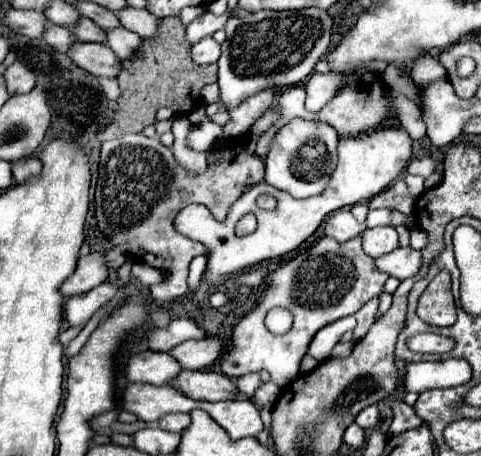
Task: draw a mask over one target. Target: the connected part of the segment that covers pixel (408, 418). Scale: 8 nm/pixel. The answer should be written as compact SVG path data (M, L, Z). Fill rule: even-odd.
M394 402L394 420L390 424L390 434L398 436L402 432L413 428L420 428L424 424L424 420L419 418L412 406L400 402Z

